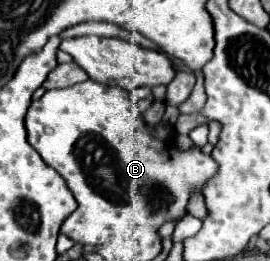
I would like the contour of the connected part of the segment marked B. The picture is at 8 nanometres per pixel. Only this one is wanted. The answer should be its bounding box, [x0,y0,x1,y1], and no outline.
[26,80,218,244]

